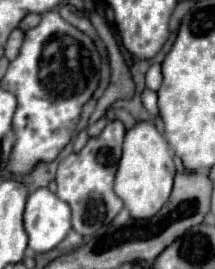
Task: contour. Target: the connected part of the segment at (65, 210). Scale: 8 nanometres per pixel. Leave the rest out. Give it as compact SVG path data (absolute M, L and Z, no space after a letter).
M42 187L28 195L24 231L28 235L28 247L34 253L52 251L64 241L70 229L70 207L56 193Z

